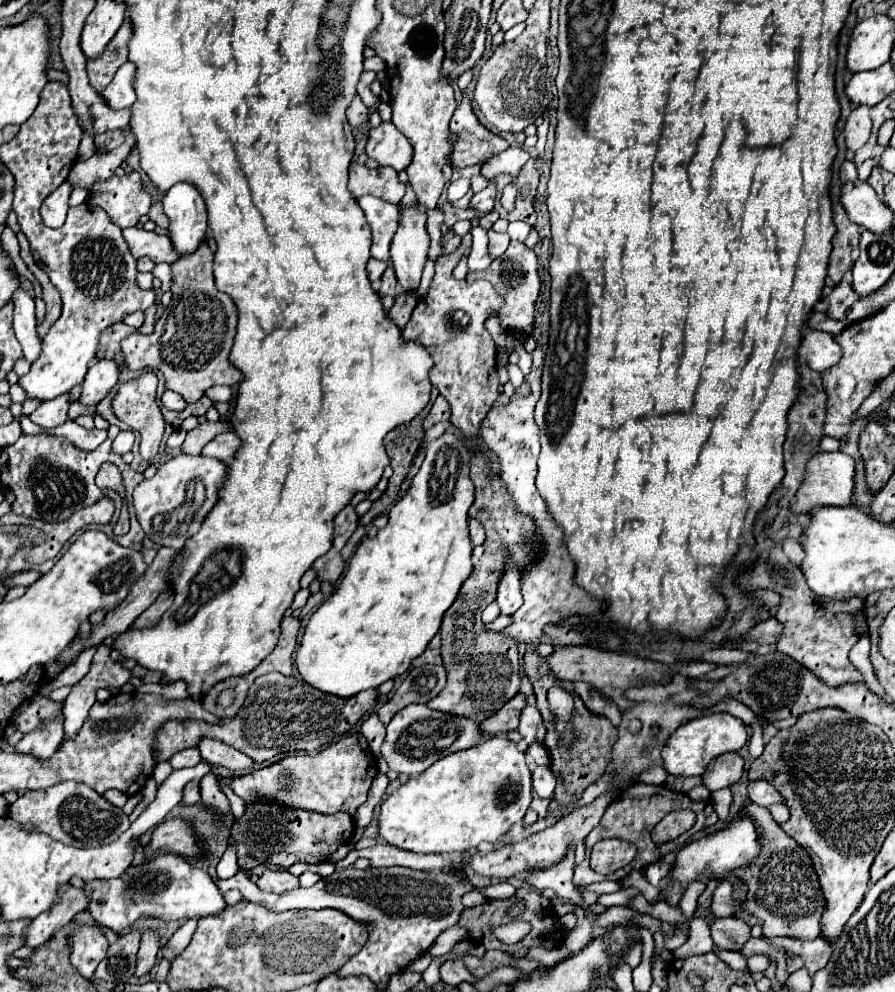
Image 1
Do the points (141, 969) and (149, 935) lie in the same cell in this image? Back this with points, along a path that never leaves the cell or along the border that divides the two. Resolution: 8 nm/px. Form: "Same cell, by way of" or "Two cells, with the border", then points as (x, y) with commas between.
Same cell, by way of (148, 952)

